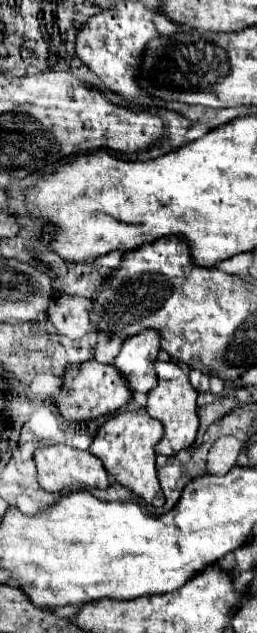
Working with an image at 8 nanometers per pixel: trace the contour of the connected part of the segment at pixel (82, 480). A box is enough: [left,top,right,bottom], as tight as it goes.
[33,444,109,492]

